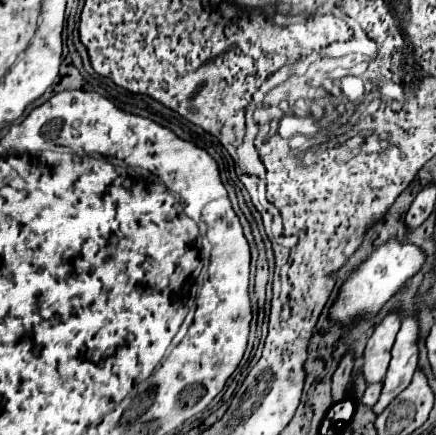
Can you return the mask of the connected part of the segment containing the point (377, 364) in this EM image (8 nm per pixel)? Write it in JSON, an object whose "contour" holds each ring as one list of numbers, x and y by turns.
{"contour":[[387,315,381,321,381,325,377,325,371,339,367,341,363,353,363,377,367,385,383,383,383,377,391,361,391,347,395,343,395,335,399,327,401,327,401,319,397,315]]}

